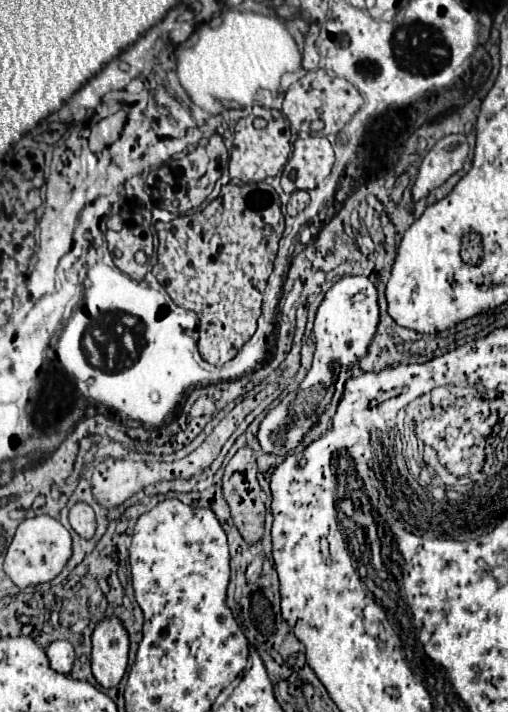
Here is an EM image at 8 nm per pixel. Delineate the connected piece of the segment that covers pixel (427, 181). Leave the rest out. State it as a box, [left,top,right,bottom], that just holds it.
[412,134,468,202]

